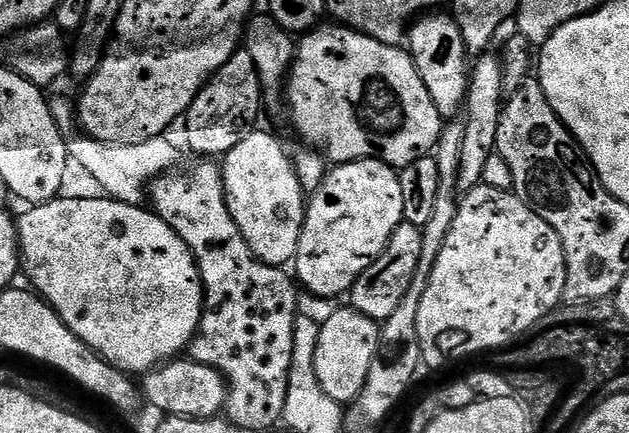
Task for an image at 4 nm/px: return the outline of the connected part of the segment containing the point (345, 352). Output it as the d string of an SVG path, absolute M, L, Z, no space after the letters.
M338 306L335 314L320 326L319 346L315 346L315 378L319 378L327 398L342 406L352 405L367 382L371 362L381 345L378 321L359 314L352 306Z

